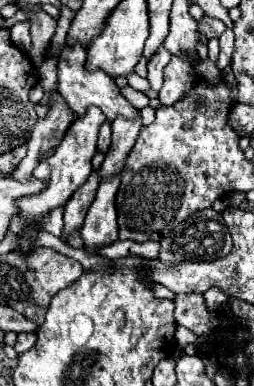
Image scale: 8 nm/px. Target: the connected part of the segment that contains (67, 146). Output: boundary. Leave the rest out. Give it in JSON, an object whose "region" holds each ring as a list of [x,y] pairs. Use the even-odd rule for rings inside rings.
{"region":[[[88,107],[88,111],[82,117],[76,117],[74,123],[68,127],[64,139],[60,141],[60,145],[54,149],[54,153],[50,157],[46,157],[36,169],[34,169],[34,177],[44,181],[44,189],[36,195],[30,197],[22,197],[16,205],[20,207],[20,215],[26,217],[28,221],[40,221],[50,209],[66,205],[66,201],[72,197],[72,193],[84,183],[84,179],[88,179],[88,175],[92,173],[92,165],[90,159],[96,153],[96,141],[98,141],[98,131],[100,125],[106,121],[106,115],[98,109],[98,107]]]}

